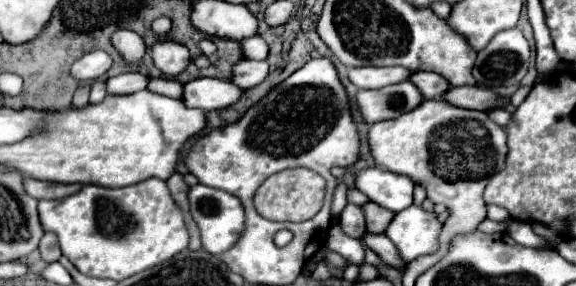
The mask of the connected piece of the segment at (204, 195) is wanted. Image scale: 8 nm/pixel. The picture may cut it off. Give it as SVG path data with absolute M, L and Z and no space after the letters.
M194 185L188 191L188 203L190 203L192 219L200 229L202 249L212 255L220 255L222 251L228 251L244 227L244 211L242 211L240 199L236 199L234 195L228 195L226 191L210 189L206 185Z

